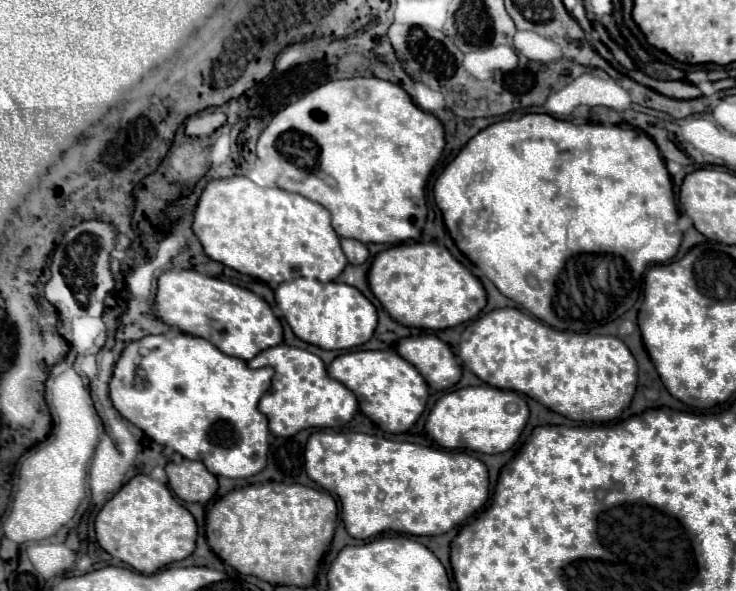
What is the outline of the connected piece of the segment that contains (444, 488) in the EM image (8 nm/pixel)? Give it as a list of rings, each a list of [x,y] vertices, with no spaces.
[[[314,432],[304,452],[304,468],[310,480],[336,494],[342,504],[342,520],[352,538],[366,540],[386,532],[412,536],[438,536],[464,522],[488,502],[488,470],[478,458],[456,450],[434,450],[410,442],[396,442],[362,432]]]

